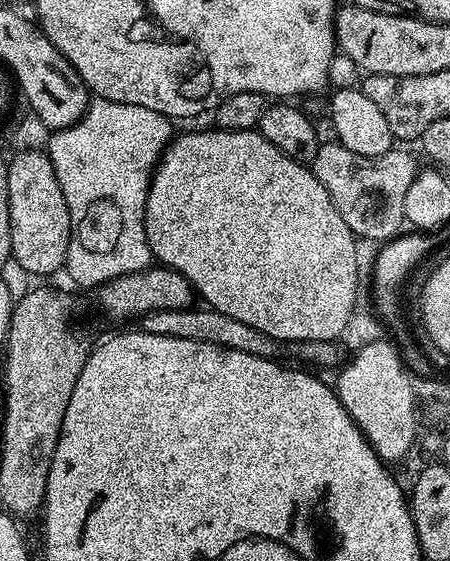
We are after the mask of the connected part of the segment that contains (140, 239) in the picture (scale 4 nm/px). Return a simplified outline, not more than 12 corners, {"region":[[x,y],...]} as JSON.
{"region":[[95,98],[45,146],[71,219],[65,271],[152,263],[143,215],[173,140]]}

